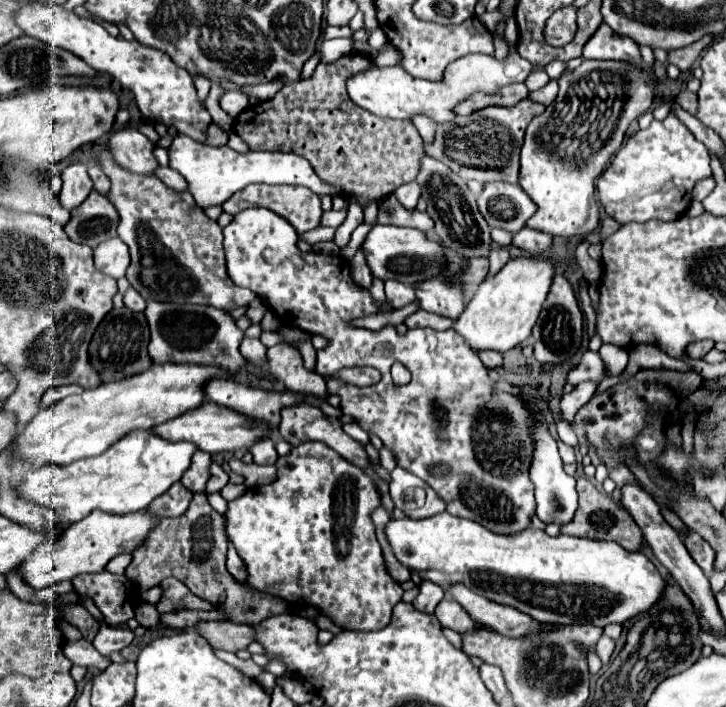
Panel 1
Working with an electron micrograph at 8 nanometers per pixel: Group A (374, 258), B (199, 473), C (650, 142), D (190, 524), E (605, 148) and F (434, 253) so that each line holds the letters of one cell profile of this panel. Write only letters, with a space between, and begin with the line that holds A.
A F
B
C
D
E

